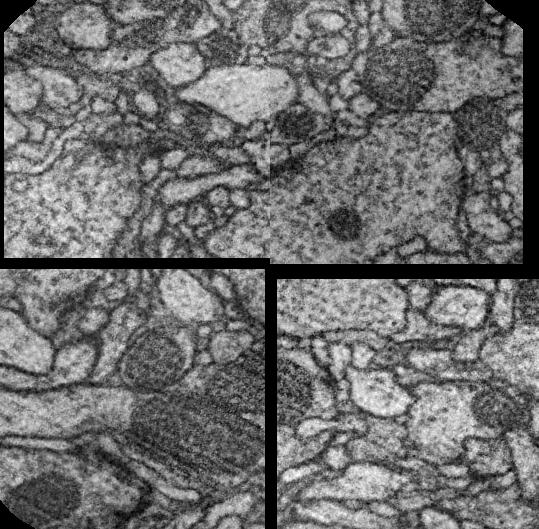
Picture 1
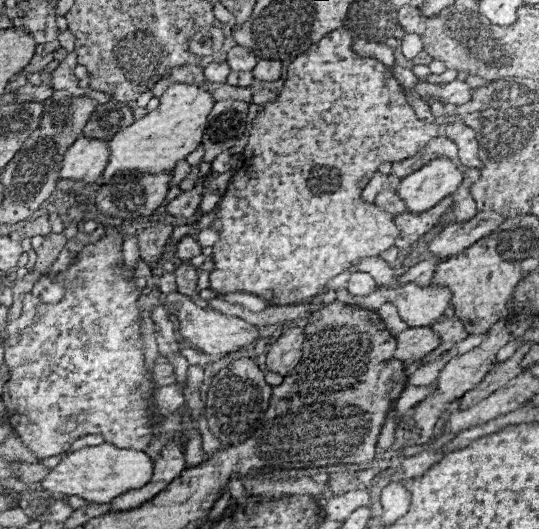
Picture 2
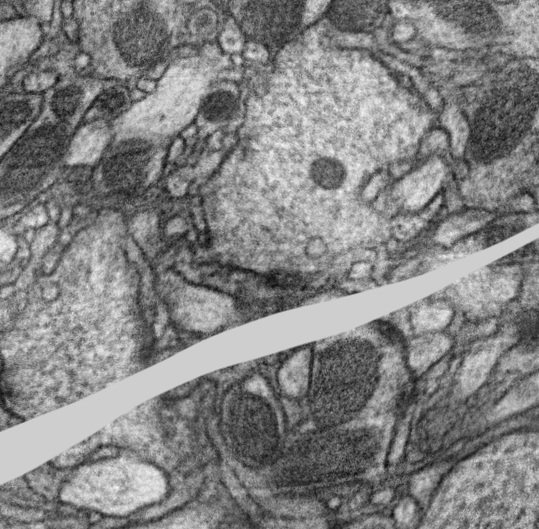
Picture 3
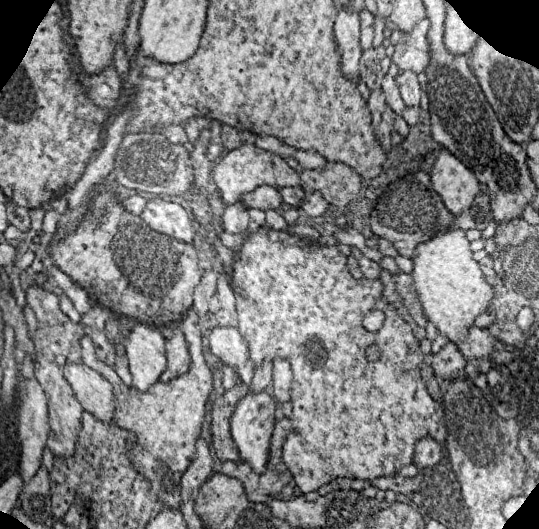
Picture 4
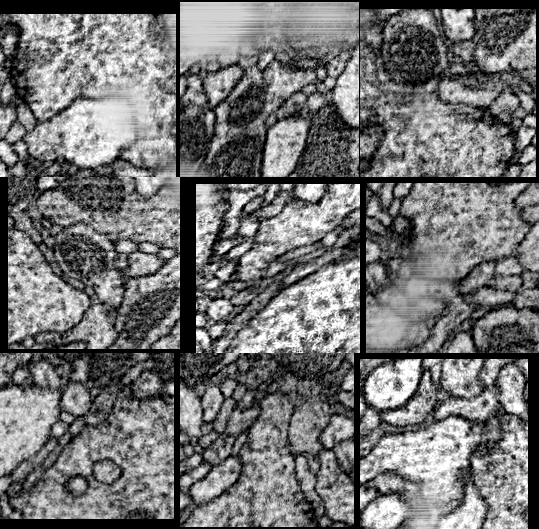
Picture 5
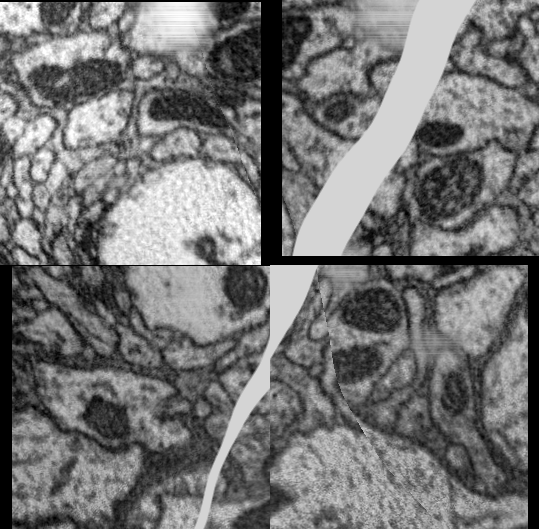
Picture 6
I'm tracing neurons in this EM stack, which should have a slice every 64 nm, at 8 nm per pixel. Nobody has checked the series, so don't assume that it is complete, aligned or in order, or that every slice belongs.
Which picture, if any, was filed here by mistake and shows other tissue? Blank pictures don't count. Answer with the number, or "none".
6

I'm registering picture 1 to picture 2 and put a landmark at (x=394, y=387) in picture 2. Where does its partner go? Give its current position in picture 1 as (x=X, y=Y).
(x=305, y=451)

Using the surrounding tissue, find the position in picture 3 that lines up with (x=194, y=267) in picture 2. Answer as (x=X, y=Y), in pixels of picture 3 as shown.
(x=188, y=242)

